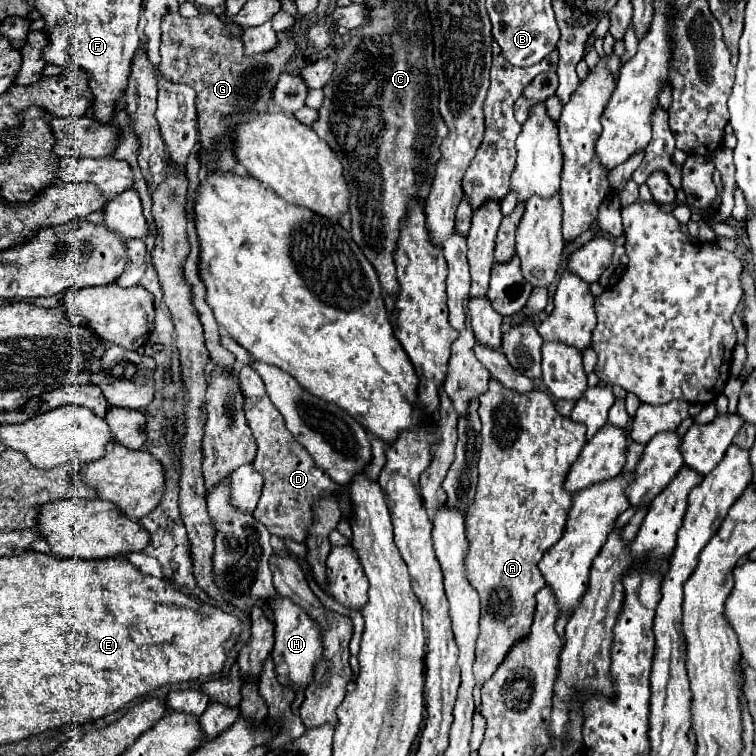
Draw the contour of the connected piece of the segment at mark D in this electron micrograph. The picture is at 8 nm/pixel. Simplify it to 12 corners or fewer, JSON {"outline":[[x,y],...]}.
{"outline":[[240,375],[264,477],[254,519],[304,543],[310,503],[340,493],[284,427],[262,379]]}

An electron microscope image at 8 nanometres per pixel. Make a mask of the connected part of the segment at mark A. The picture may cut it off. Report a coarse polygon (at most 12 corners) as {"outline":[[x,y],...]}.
{"outline":[[490,379],[466,509],[474,679],[530,635],[586,427]]}

